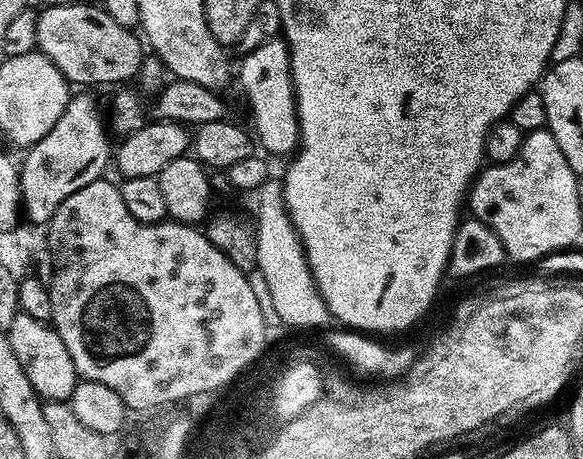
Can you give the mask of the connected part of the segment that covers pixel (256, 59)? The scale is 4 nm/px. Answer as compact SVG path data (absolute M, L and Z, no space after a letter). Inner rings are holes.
M276 38L269 42L262 43L252 52L246 53L242 57L243 61L237 64L237 84L243 87L243 92L247 95L247 104L251 107L251 124L254 139L257 141L264 153L268 157L284 156L290 157L299 146L299 119L295 109L295 87L291 81L291 55L287 49L287 41Z

